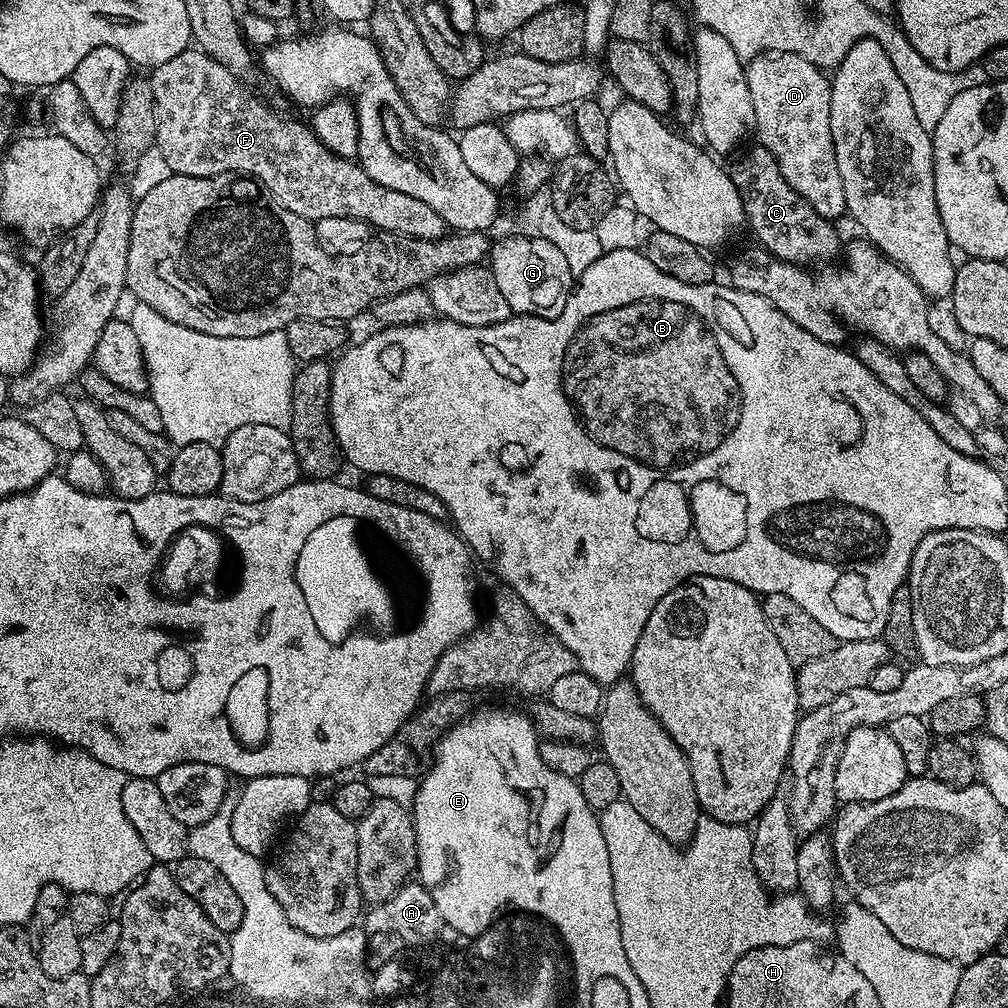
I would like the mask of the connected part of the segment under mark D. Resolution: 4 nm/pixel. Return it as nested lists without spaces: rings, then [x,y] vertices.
[[[796,52],[755,56],[747,61],[746,71],[750,86],[750,102],[754,102],[755,135],[759,143],[777,159],[782,176],[822,216],[836,222],[847,213],[846,190],[842,190],[842,178],[838,175],[838,162],[834,158],[834,142],[830,134],[830,94],[832,85],[829,77],[815,64],[806,62]]]

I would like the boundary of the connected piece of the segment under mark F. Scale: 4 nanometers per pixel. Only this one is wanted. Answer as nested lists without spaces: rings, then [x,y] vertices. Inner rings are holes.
[[[189,50],[178,54],[178,58],[170,58],[170,62],[162,62],[162,66],[151,69],[150,79],[152,82],[152,93],[154,94],[154,118],[158,122],[156,131],[156,142],[154,148],[162,152],[162,157],[166,160],[166,166],[172,174],[178,176],[217,176],[227,172],[239,174],[241,176],[251,176],[254,180],[259,180],[264,185],[266,191],[280,203],[283,208],[298,214],[302,218],[313,222],[322,218],[354,218],[372,225],[373,229],[380,232],[397,232],[400,236],[413,236],[423,240],[437,240],[439,236],[445,235],[446,223],[444,219],[426,204],[420,202],[418,198],[404,194],[402,190],[392,190],[374,182],[366,174],[366,170],[360,167],[355,159],[335,156],[325,144],[320,143],[320,139],[314,135],[311,127],[307,123],[299,124],[296,120],[283,120],[274,109],[268,104],[263,104],[250,89],[247,88],[245,81],[234,74],[226,66],[222,66],[214,58],[210,58],[199,50]]]

